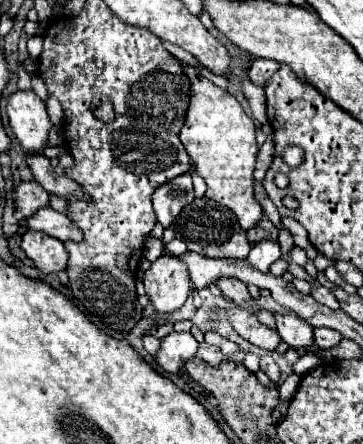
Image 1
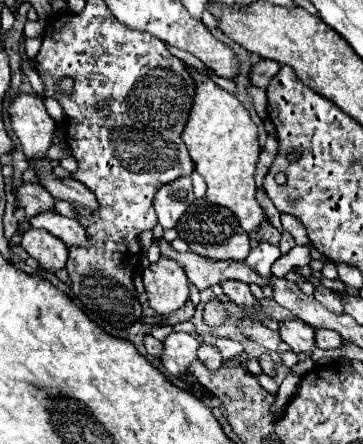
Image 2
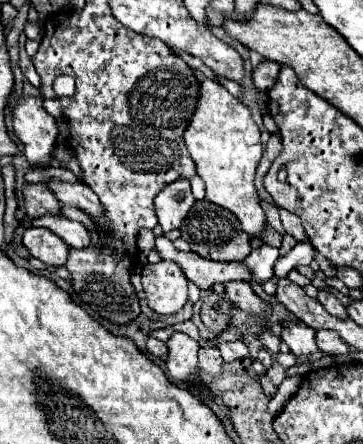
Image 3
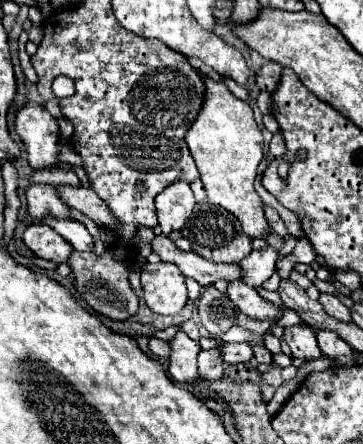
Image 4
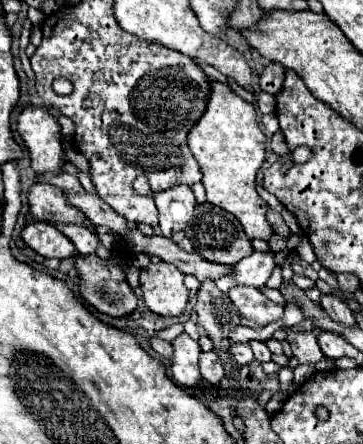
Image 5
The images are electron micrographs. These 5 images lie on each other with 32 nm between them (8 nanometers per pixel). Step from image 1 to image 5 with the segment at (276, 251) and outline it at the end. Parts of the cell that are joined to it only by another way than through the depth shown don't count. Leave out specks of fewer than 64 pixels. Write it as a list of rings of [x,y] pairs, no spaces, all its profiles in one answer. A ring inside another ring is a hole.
[[[254,252],[240,260],[238,264],[232,266],[232,272],[224,274],[220,280],[216,280],[218,290],[228,292],[234,286],[254,286],[254,288],[264,288],[266,282],[272,276],[274,270],[274,256],[264,254],[264,252]]]

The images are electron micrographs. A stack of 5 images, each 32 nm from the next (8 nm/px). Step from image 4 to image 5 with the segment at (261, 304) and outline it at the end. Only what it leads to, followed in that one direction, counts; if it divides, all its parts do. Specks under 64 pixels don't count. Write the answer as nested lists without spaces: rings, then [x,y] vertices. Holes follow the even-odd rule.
[[[236,286],[228,292],[228,296],[240,310],[240,314],[254,320],[256,324],[272,324],[276,320],[282,320],[284,316],[284,306],[266,298],[258,288]]]

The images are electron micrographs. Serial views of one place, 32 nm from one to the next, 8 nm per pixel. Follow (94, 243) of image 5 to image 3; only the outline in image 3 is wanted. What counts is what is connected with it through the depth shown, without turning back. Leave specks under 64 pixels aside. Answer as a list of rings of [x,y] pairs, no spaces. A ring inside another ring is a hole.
[[[46,214],[38,220],[32,222],[34,226],[44,226],[44,228],[50,228],[54,234],[58,234],[68,246],[72,248],[88,248],[90,244],[90,234],[88,230],[80,224],[80,222],[74,222],[74,220],[68,220],[64,216],[52,216],[52,214]]]

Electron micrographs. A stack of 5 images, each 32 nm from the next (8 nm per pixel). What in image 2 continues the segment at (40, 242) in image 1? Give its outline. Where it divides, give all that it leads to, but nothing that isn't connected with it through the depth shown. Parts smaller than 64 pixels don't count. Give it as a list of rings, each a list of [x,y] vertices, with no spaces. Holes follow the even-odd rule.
[[[30,228],[22,234],[22,248],[40,262],[46,270],[58,270],[66,266],[68,248],[62,240],[56,240],[50,232]]]

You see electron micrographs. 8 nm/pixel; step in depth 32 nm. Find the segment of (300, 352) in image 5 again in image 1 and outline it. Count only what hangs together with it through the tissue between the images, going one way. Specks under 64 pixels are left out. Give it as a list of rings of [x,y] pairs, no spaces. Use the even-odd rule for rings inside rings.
[[[286,314],[286,316],[278,316],[276,318],[276,330],[282,336],[282,340],[298,350],[310,350],[314,346],[314,332],[312,326],[308,322],[304,322],[302,318],[298,318],[296,314]]]

